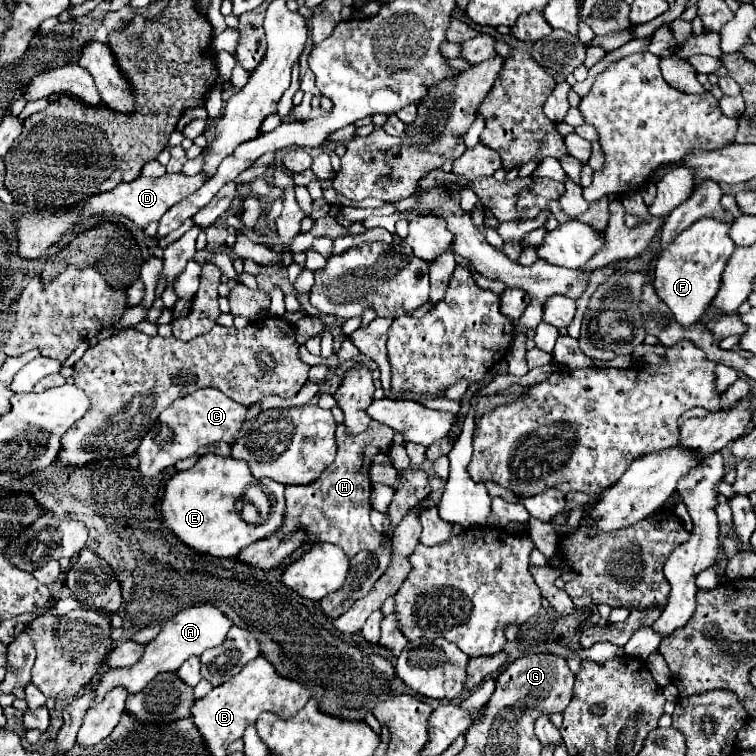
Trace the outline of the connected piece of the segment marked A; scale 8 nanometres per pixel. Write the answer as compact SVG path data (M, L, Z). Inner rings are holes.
M202 604L202 606L190 606L182 612L178 612L176 616L172 616L164 628L160 630L160 634L148 642L146 652L142 656L142 660L138 664L134 664L132 668L116 668L104 674L102 682L96 688L96 700L94 704L98 704L108 690L112 690L114 686L124 686L130 694L140 692L158 672L176 672L184 660L188 660L190 656L200 656L204 650L214 648L216 644L224 642L224 636L228 634L228 630L232 628L232 620L218 608L212 604Z

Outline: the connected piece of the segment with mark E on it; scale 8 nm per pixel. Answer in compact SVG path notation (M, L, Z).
M204 454L196 466L172 476L162 500L166 526L194 550L218 558L234 558L260 538L272 536L284 522L286 486L272 478L256 478L242 460Z

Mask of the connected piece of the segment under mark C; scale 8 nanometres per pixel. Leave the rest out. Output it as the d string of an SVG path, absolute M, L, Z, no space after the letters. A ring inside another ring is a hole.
M212 388L196 390L190 396L174 400L158 416L158 420L148 430L148 434L144 436L144 440L136 450L140 460L140 472L144 472L144 476L160 476L164 468L174 466L178 460L186 456L192 456L200 446L214 442L236 444L236 440L242 436L246 414L248 414L248 406L236 404L220 390L212 390Z

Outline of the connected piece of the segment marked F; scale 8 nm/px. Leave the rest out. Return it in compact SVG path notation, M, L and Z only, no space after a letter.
M710 216L700 218L690 228L680 232L670 244L670 248L664 250L658 258L654 272L654 288L682 326L690 326L700 320L702 312L720 290L722 272L736 248L732 244L732 238L728 236L730 224L732 222L722 222Z

